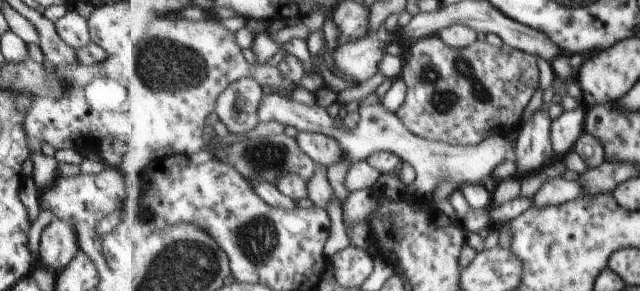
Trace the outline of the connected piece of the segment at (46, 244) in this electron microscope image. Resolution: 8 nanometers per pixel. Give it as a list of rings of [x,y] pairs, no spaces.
[[[54,219],[38,235],[38,265],[53,274],[60,272],[78,250],[73,227],[65,219]]]

